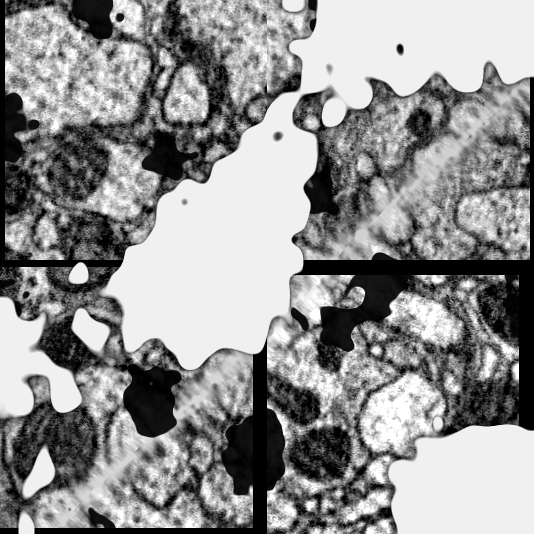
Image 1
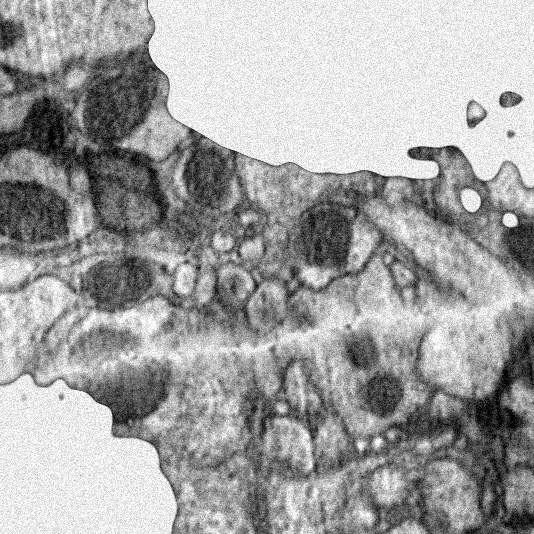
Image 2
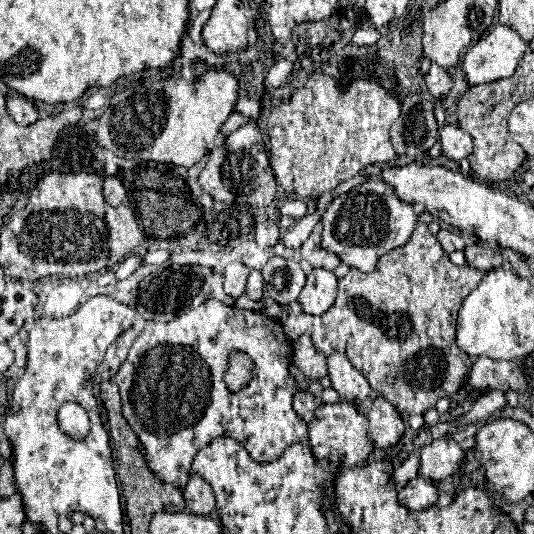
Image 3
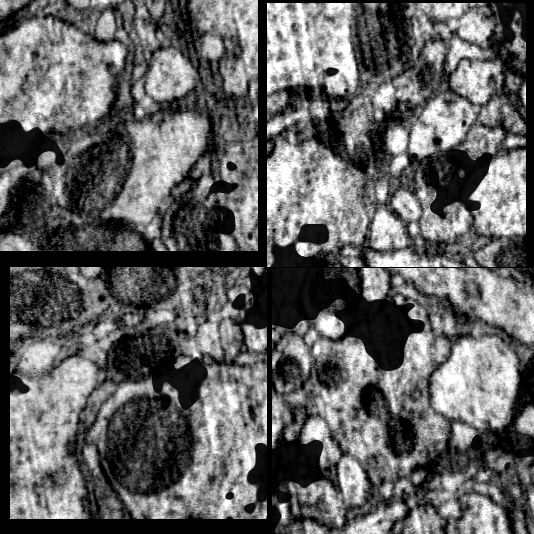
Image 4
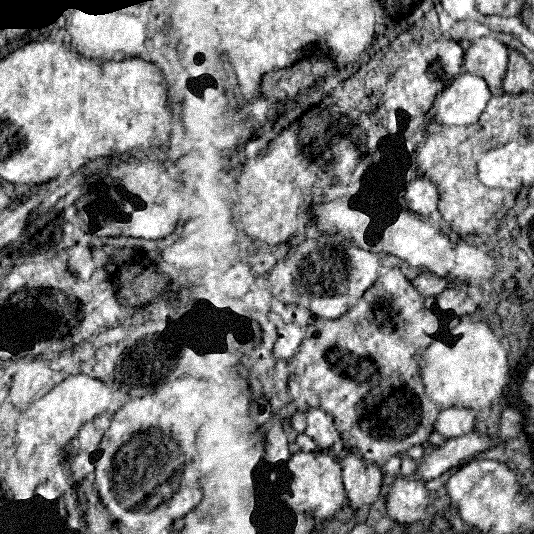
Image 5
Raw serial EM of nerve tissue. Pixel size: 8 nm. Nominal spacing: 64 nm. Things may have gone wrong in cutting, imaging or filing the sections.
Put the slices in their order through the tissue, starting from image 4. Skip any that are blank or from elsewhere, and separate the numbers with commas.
4, 2, 3, 1, 5

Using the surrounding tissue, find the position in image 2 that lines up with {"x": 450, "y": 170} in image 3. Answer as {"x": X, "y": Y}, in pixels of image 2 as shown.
{"x": 414, "y": 203}

